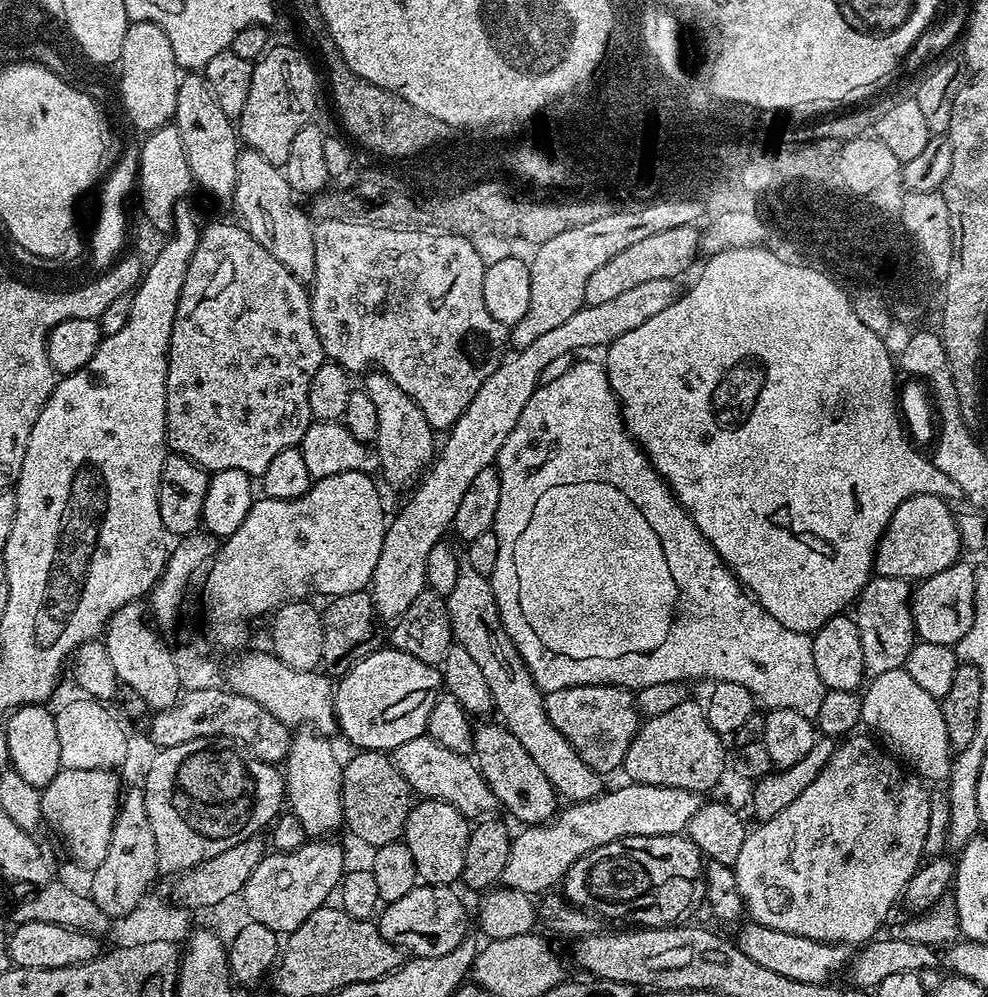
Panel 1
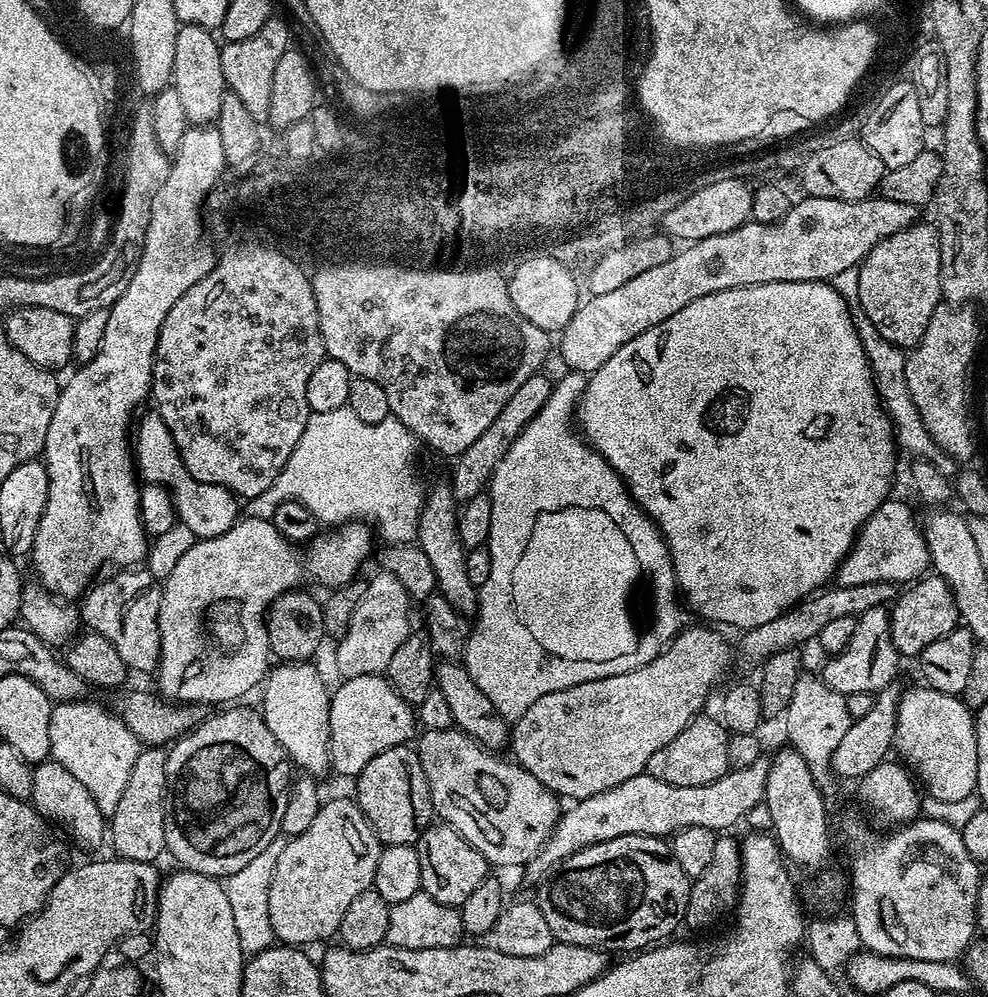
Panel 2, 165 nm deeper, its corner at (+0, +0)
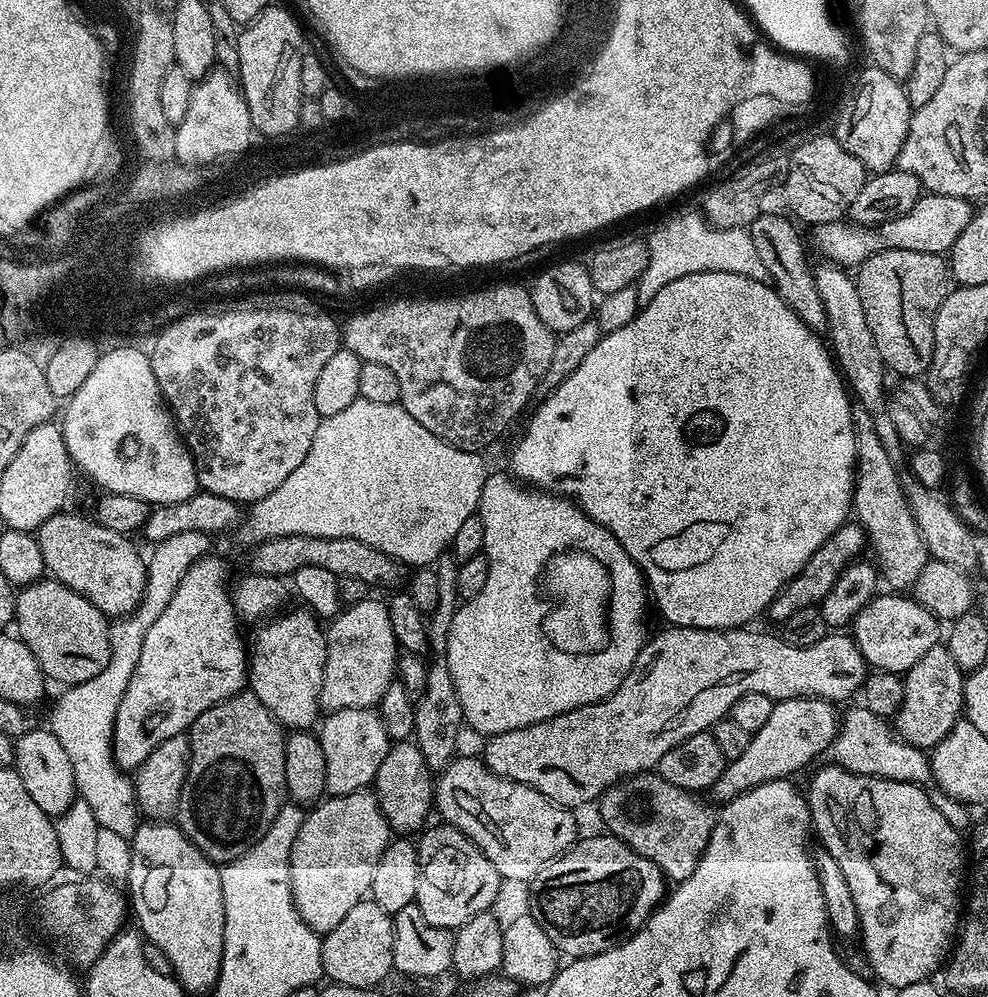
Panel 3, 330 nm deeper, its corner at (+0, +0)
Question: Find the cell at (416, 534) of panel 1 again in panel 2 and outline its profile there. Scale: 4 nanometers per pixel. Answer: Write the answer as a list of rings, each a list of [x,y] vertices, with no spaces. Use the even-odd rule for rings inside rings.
[[[377,571],[377,576],[366,583],[366,594],[362,594],[362,602],[354,606],[354,614],[350,618],[347,630],[339,637],[336,648],[336,668],[341,677],[375,676],[387,673],[390,658],[398,651],[398,646],[406,642],[410,634],[408,628],[408,604],[410,597],[406,586],[398,582],[392,572]]]

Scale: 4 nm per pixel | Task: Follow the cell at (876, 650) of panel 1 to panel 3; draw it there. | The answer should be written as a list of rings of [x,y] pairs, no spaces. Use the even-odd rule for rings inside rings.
[[[668,626],[663,630],[665,632],[658,633],[653,640],[652,637],[645,639],[642,650],[638,654],[630,674],[626,674],[622,686],[618,686],[618,690],[614,690],[614,694],[610,694],[605,700],[575,708],[566,714],[558,714],[546,722],[538,722],[525,728],[487,737],[485,744],[488,745],[485,746],[484,753],[482,753],[485,766],[502,778],[513,780],[538,790],[546,798],[550,798],[556,804],[562,805],[563,808],[576,810],[579,804],[588,804],[591,800],[593,803],[612,784],[617,784],[618,781],[624,780],[628,776],[637,776],[639,772],[653,771],[656,763],[662,758],[662,754],[666,754],[666,750],[674,750],[674,746],[686,742],[686,738],[690,738],[699,732],[707,732],[720,720],[725,719],[731,713],[734,702],[738,702],[738,698],[742,698],[742,694],[747,692],[750,694],[766,694],[766,698],[770,698],[773,702],[777,700],[793,700],[803,696],[812,696],[816,700],[841,702],[840,700],[846,699],[847,696],[855,697],[859,693],[860,684],[870,671],[868,663],[862,658],[855,640],[848,634],[829,634],[810,646],[799,648],[793,644],[787,644],[779,635],[771,636],[768,632],[751,632],[753,629],[748,626],[743,628],[674,628]]]

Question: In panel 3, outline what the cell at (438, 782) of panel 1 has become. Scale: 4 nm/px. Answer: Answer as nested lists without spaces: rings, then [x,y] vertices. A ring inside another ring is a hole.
[[[457,755],[451,763],[445,765],[434,784],[434,808],[443,823],[452,825],[462,834],[469,836],[494,862],[498,874],[505,881],[524,880],[530,882],[552,860],[557,860],[568,851],[578,839],[576,820],[571,811],[546,798],[538,790],[513,780],[494,774],[485,766],[483,759]]]

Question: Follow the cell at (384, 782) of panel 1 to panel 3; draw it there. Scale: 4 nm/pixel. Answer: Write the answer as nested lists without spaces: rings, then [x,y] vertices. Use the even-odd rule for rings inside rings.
[[[396,742],[389,747],[382,766],[378,766],[374,793],[393,833],[416,834],[429,823],[428,811],[434,808],[434,772],[415,742]]]

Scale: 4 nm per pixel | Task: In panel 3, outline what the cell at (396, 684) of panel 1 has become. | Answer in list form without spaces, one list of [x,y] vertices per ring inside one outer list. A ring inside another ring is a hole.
[[[371,708],[338,710],[327,713],[323,720],[319,725],[321,728],[318,728],[318,735],[322,754],[326,754],[327,795],[346,795],[367,789],[375,781],[378,766],[382,766],[382,758],[386,758],[390,747],[386,726],[382,726],[379,711]]]

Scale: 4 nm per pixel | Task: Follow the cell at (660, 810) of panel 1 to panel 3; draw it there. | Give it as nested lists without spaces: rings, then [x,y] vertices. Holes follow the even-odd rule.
[[[803,696],[802,698],[794,698],[793,700],[777,700],[772,705],[770,710],[770,718],[766,722],[766,726],[762,726],[762,730],[758,730],[754,733],[750,746],[746,746],[746,751],[743,752],[740,757],[736,760],[727,761],[726,767],[723,774],[718,778],[718,782],[714,787],[710,789],[711,795],[716,795],[720,802],[727,802],[732,800],[735,796],[741,796],[746,790],[750,790],[754,786],[762,786],[766,782],[774,782],[775,780],[786,780],[792,777],[795,777],[795,772],[800,772],[812,759],[815,758],[819,752],[824,751],[824,753],[831,749],[832,739],[836,736],[836,729],[838,727],[838,712],[836,716],[837,705],[835,703],[829,702],[827,700],[816,700],[812,696]]]

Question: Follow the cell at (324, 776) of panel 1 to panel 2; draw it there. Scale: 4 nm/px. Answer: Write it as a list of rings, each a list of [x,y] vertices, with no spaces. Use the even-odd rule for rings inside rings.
[[[280,662],[263,681],[264,708],[262,715],[270,734],[286,750],[288,759],[301,773],[320,778],[329,771],[330,758],[330,688],[324,685],[320,672],[312,662]]]

